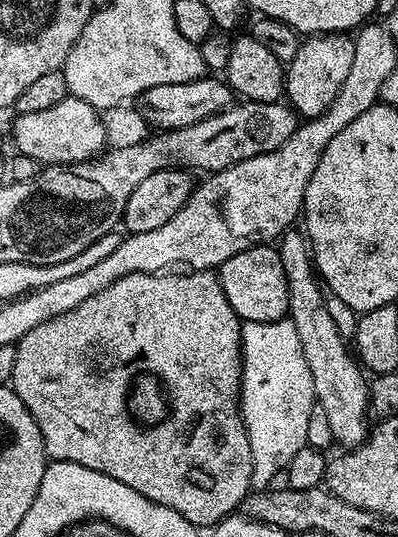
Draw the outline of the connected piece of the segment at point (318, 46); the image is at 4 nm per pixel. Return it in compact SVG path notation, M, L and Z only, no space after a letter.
M324 32L303 39L300 50L296 50L296 58L292 58L292 62L285 65L284 96L299 117L319 116L324 114L324 110L328 110L328 106L332 106L332 98L340 94L340 86L344 86L344 78L348 78L353 53L353 39L340 32Z

